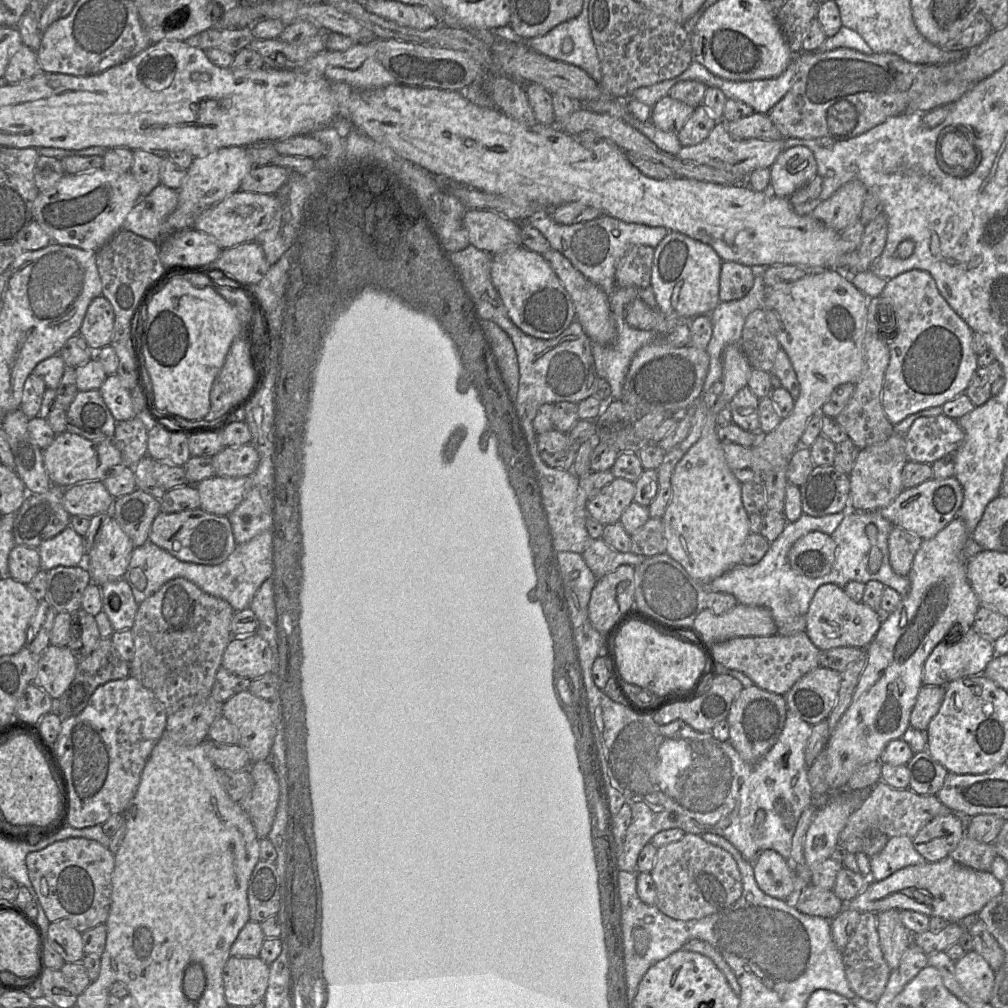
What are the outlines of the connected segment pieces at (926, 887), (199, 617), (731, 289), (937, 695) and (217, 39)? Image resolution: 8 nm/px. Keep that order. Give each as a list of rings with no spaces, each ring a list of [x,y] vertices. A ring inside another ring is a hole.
[[[947,856],[936,862],[905,867],[881,881],[871,881],[858,896],[844,902],[844,908],[876,914],[889,909],[914,910],[929,917],[939,916],[950,923],[977,915],[987,902],[1001,893],[1002,882],[990,871],[964,866]]]
[[[175,578],[138,606],[132,627],[135,652],[130,674],[151,690],[172,715],[211,695],[222,658],[231,642],[232,606],[185,578]]]
[[[723,261],[719,281],[720,302],[739,300],[747,295],[758,270],[740,263]]]
[[[922,685],[910,714],[910,726],[918,730],[926,730],[931,719],[939,711],[944,694],[944,686]]]
[[[251,27],[242,29],[209,28],[186,40],[186,42],[202,50],[217,48],[235,54],[248,46],[254,39]]]

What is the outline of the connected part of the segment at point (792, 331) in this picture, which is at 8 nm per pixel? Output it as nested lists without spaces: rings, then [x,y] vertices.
[[[808,270],[809,272],[797,281],[781,288],[768,289],[763,303],[766,320],[771,332],[789,357],[800,384],[799,397],[794,402],[790,414],[783,418],[778,426],[761,437],[752,446],[752,467],[762,478],[774,469],[787,468],[792,454],[801,446],[800,437],[807,422],[829,399],[833,390],[844,383],[856,384],[864,365],[864,337],[869,298],[858,290],[848,275],[835,270]]]

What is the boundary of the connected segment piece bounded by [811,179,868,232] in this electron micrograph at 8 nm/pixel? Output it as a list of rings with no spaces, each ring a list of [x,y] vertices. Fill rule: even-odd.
[[[851,180],[821,202],[811,215],[832,229],[842,232],[860,219],[867,192],[868,188],[861,181]]]

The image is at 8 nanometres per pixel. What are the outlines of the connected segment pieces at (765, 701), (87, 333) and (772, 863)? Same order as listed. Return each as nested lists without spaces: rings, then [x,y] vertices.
[[[755,684],[741,690],[727,716],[728,741],[745,762],[756,764],[770,751],[784,728],[787,710],[786,698],[783,695],[762,689]]]
[[[104,296],[96,297],[89,305],[79,334],[93,351],[111,344],[114,328],[114,311]]]
[[[767,849],[753,862],[755,880],[766,894],[779,900],[792,900],[794,881],[787,860]]]

